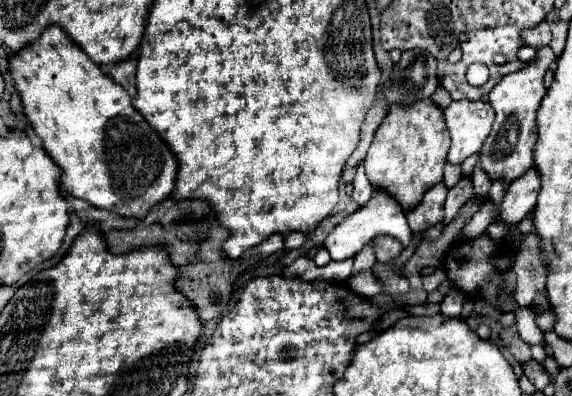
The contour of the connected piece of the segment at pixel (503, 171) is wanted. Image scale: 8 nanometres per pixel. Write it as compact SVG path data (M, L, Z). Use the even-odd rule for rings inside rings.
M544 45L536 49L534 61L528 61L522 69L504 75L502 81L490 91L490 105L494 107L496 121L488 141L480 149L480 161L478 161L478 165L490 175L490 179L504 177L508 181L514 181L532 167L534 163L532 155L536 145L536 113L546 93L544 73L548 71L552 61L554 61L554 53L550 45Z

